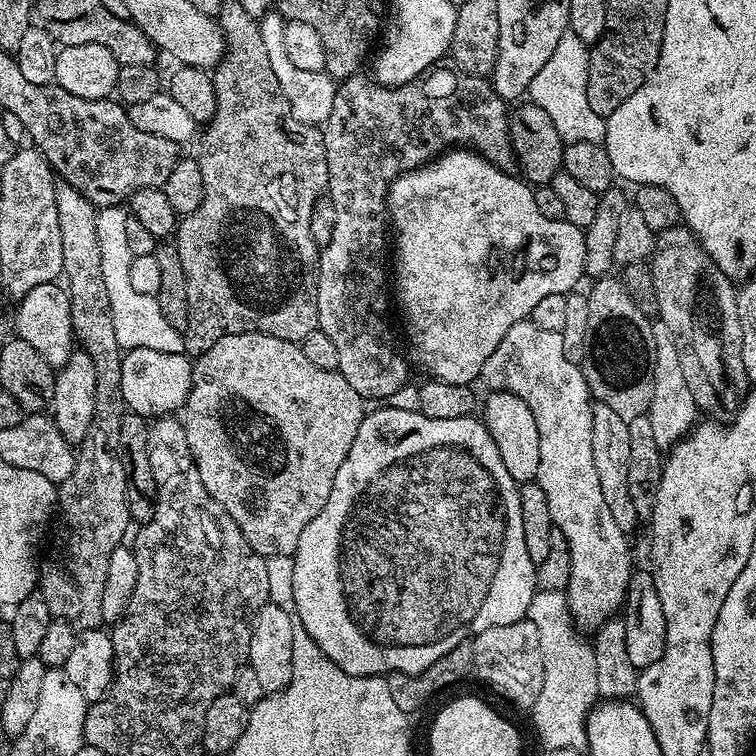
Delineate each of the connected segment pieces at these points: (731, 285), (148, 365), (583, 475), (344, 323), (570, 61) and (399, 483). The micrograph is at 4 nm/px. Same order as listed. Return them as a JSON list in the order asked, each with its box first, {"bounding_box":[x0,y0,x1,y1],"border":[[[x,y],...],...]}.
[{"bounding_box":[650,226,750,421],"border":[[[687,226],[668,228],[657,235],[650,267],[656,291],[658,320],[668,327],[674,338],[678,358],[682,361],[682,371],[690,386],[690,394],[694,394],[696,407],[705,417],[727,421],[739,412],[744,397],[750,391],[746,366],[742,366],[742,326],[738,322],[737,285],[712,261],[710,254],[706,254],[698,237]]]},{"bounding_box":[122,349,193,418],"border":[[[127,349],[122,358],[122,398],[125,409],[145,418],[166,416],[183,409],[192,385],[192,365],[193,361],[184,352],[166,354],[162,350]]]},{"bounding_box":[480,319,634,629],"border":[[[527,319],[519,320],[517,324],[510,326],[510,330],[506,330],[506,338],[502,338],[502,342],[498,342],[494,354],[490,354],[490,358],[486,358],[486,366],[482,366],[480,375],[486,380],[488,376],[489,382],[496,384],[492,386],[502,386],[503,391],[513,392],[518,398],[522,398],[526,402],[526,406],[530,406],[530,414],[534,414],[534,426],[538,426],[538,438],[540,439],[540,461],[538,462],[538,474],[535,483],[540,484],[542,490],[546,490],[546,502],[550,506],[550,518],[555,531],[566,538],[570,550],[570,582],[566,589],[568,608],[572,611],[573,617],[581,629],[600,629],[604,623],[611,620],[623,609],[624,599],[628,596],[628,583],[634,571],[634,563],[632,564],[632,552],[628,549],[629,537],[622,530],[618,530],[618,522],[614,522],[614,518],[610,518],[610,509],[606,506],[606,498],[602,498],[602,486],[598,482],[598,470],[594,470],[594,446],[592,445],[592,405],[594,397],[588,390],[584,369],[577,361],[566,358],[564,338],[561,333],[554,330],[542,330],[538,326],[534,326],[531,319]]]},{"bounding_box":[316,66,518,402],"border":[[[436,66],[431,70],[424,73],[424,75],[419,76],[416,80],[411,80],[408,84],[397,84],[395,86],[389,86],[386,84],[377,84],[375,79],[369,78],[364,74],[357,74],[355,76],[349,76],[347,80],[339,81],[338,87],[336,89],[336,97],[334,98],[334,110],[330,114],[330,118],[327,122],[327,127],[340,128],[340,136],[344,140],[348,140],[348,184],[343,184],[342,181],[333,179],[330,184],[330,199],[334,202],[334,210],[336,211],[336,217],[334,218],[334,234],[330,234],[330,242],[323,245],[318,252],[318,279],[316,281],[316,289],[318,290],[318,318],[320,319],[319,331],[324,332],[330,338],[330,342],[334,342],[334,347],[338,350],[338,371],[346,378],[346,382],[350,382],[350,386],[354,386],[354,390],[358,390],[358,394],[363,396],[365,401],[372,402],[372,400],[380,400],[376,402],[387,401],[390,394],[394,394],[394,390],[402,390],[405,384],[409,383],[410,376],[408,376],[408,364],[409,361],[406,359],[404,361],[404,356],[400,353],[400,348],[396,345],[396,336],[392,333],[392,320],[388,317],[388,300],[390,304],[390,217],[388,215],[388,187],[395,182],[398,177],[403,176],[405,172],[412,172],[415,168],[421,168],[422,165],[427,164],[429,160],[436,159],[437,156],[441,155],[445,150],[455,149],[457,146],[463,146],[465,149],[477,152],[479,156],[485,156],[491,164],[496,165],[497,168],[503,168],[505,170],[511,169],[517,163],[518,157],[512,147],[512,136],[508,133],[508,121],[510,119],[510,108],[506,101],[501,98],[501,96],[496,93],[491,86],[491,83],[483,76],[467,76],[464,72],[459,70],[453,70],[451,67],[444,68],[445,66]]]},{"bounding_box":[527,30,606,144],"border":[[[571,30],[564,32],[562,38],[558,38],[558,46],[554,46],[554,54],[550,54],[546,66],[534,74],[530,82],[527,95],[531,103],[542,106],[558,129],[558,134],[565,144],[574,142],[594,142],[603,144],[606,134],[605,117],[594,114],[590,107],[590,101],[586,98],[586,78],[588,77],[588,54],[589,45],[578,38]]]},{"bounding_box":[291,406,538,677],"border":[[[387,406],[377,408],[380,408],[377,412],[369,411],[358,426],[358,434],[354,434],[354,446],[350,446],[346,462],[338,466],[334,490],[330,490],[330,498],[326,498],[322,514],[318,514],[318,518],[314,518],[314,522],[302,530],[298,550],[292,557],[294,578],[291,587],[295,611],[300,619],[299,627],[314,638],[332,662],[346,670],[346,674],[387,677],[394,672],[418,674],[434,666],[442,654],[450,654],[458,642],[472,640],[490,626],[506,626],[510,622],[525,619],[538,589],[536,565],[530,554],[526,554],[526,534],[522,534],[520,490],[516,480],[510,478],[506,471],[502,454],[498,454],[498,446],[494,446],[494,438],[490,438],[490,430],[483,419],[475,415],[466,418],[426,418],[420,411],[411,412]]]}]

